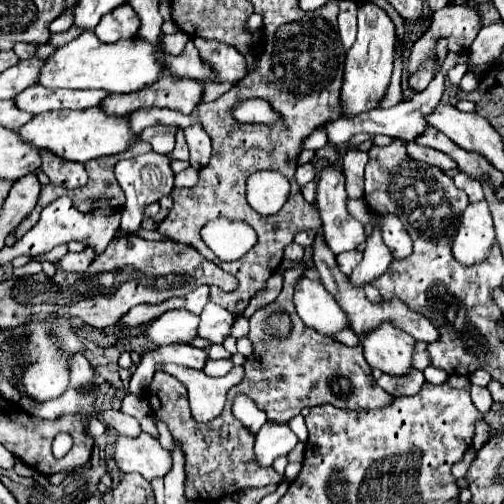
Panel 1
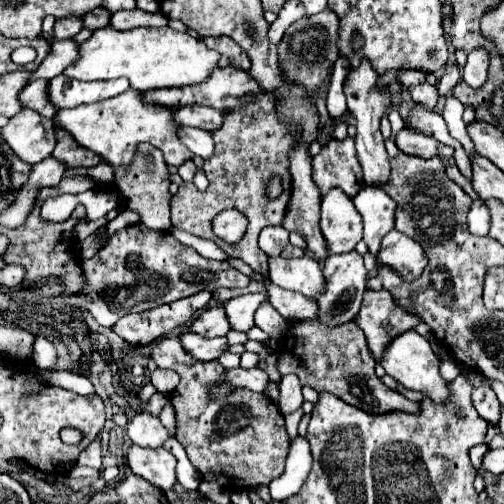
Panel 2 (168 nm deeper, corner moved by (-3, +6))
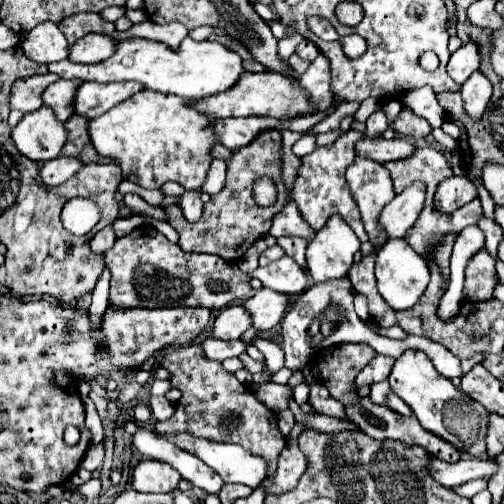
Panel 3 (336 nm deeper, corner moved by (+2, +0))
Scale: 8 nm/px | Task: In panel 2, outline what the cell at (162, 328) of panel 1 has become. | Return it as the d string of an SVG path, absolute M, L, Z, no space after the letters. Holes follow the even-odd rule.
M211 308L211 310L203 310L199 314L199 318L195 318L191 322L191 332L199 334L203 338L217 338L217 336L225 336L229 332L229 322L225 318L223 308Z

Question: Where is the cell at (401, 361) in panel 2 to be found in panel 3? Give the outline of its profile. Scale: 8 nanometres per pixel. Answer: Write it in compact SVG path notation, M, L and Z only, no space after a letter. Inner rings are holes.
M406 350L394 364L392 374L388 378L392 390L412 408L414 416L418 418L418 422L422 424L424 430L436 434L438 438L446 440L448 444L456 446L460 452L468 452L470 456L478 458L478 456L486 456L486 432L488 432L488 410L478 404L476 400L472 400L468 394L464 394L462 390L458 390L448 378L444 378L430 362L430 358L424 352L418 350Z

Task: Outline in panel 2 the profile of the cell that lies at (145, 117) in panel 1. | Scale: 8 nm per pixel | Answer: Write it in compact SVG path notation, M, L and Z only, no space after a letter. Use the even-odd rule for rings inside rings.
M191 106L191 108L173 108L175 124L179 126L197 126L203 130L215 130L221 126L221 112L207 106Z

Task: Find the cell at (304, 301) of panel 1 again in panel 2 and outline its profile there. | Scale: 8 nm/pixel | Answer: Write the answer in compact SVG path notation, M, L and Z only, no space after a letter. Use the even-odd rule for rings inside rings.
M271 258L269 260L269 278L273 284L285 290L301 292L309 300L317 300L323 292L323 268L315 258Z

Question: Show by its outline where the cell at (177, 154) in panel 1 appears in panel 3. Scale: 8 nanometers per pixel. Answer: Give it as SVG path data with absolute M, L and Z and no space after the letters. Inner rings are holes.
M184 192L176 204L180 206L180 210L188 222L200 220L202 206L204 206L200 200L200 192Z

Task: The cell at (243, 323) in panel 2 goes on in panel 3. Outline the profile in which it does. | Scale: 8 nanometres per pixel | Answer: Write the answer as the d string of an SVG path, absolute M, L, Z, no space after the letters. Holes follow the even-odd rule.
M262 288L252 298L248 298L244 302L244 306L254 320L254 328L264 332L264 330L272 330L274 326L280 324L280 320L284 318L284 312L288 308L288 302L290 302L290 296Z

